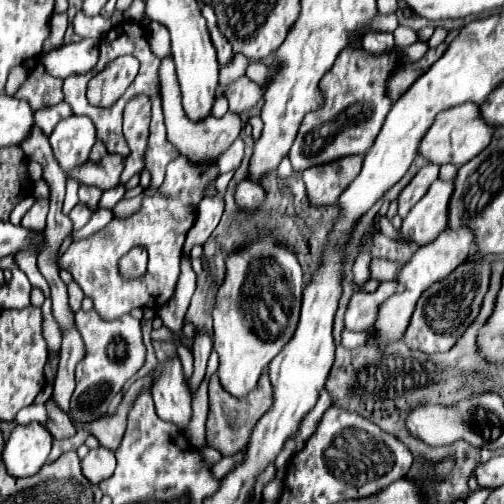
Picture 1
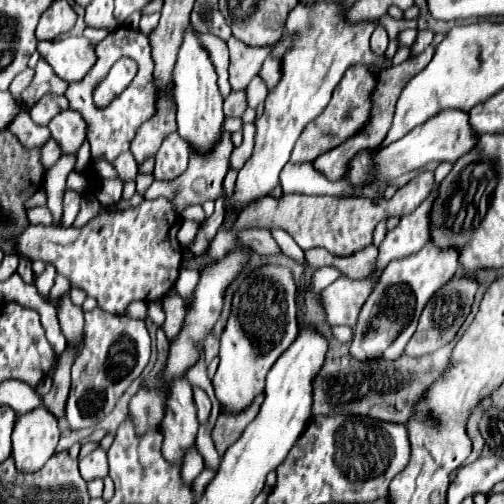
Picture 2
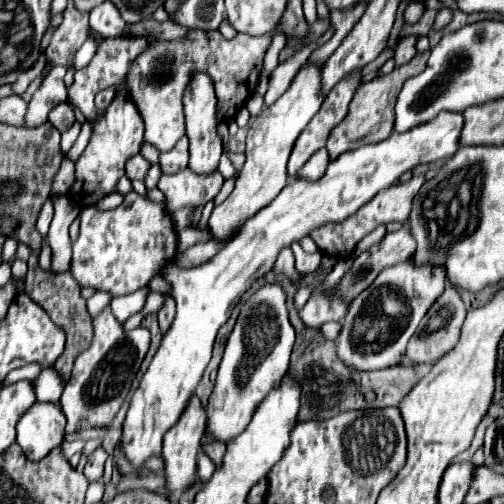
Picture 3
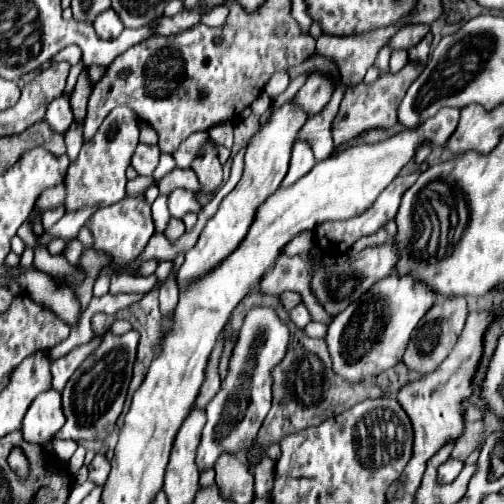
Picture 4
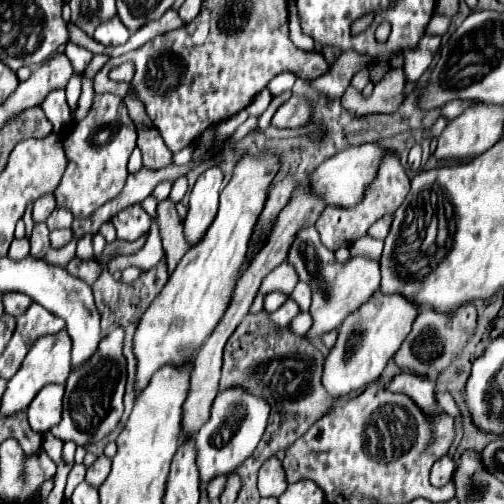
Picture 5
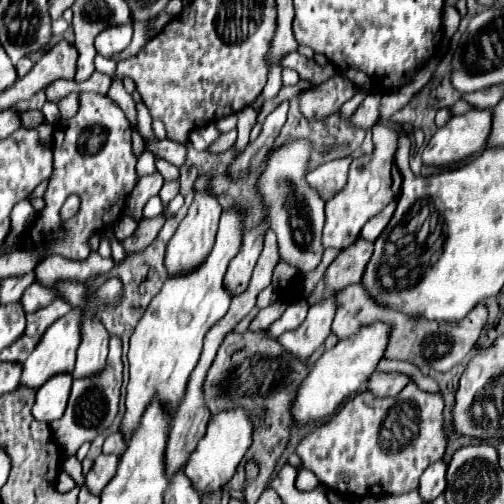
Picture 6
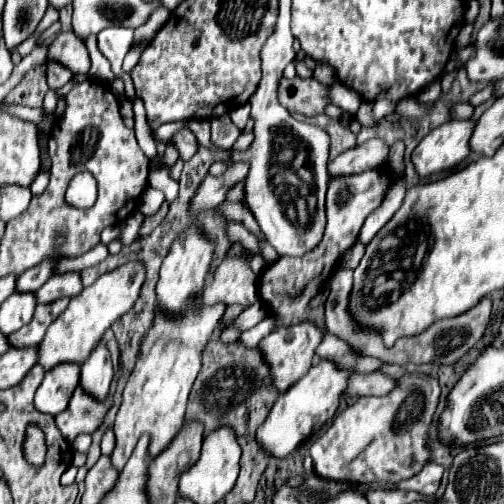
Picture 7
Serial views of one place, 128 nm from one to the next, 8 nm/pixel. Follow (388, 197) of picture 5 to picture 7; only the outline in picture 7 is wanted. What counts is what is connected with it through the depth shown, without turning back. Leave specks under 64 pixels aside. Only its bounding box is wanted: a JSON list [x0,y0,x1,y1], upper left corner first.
[258,101,388,334]

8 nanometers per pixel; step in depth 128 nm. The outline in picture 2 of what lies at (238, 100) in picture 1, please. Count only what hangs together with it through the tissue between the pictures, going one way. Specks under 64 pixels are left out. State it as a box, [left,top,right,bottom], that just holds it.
[246,76,268,109]

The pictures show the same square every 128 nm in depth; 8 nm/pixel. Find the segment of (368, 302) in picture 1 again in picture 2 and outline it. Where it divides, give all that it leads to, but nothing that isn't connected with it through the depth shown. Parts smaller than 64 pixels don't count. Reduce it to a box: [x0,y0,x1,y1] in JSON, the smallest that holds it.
[320,276,376,326]

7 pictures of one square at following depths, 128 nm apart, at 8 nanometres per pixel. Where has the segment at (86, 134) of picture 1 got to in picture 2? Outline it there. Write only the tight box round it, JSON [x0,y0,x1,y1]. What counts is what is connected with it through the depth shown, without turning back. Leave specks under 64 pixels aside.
[48,108,86,226]

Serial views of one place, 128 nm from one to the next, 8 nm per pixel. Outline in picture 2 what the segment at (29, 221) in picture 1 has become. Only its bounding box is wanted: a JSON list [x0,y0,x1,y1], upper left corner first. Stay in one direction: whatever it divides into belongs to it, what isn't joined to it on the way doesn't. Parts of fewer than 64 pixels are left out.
[28,206,52,226]

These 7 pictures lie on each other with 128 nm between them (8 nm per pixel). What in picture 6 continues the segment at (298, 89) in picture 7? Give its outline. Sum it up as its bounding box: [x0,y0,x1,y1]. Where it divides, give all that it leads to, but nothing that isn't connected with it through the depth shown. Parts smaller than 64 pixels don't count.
[298,74,356,120]

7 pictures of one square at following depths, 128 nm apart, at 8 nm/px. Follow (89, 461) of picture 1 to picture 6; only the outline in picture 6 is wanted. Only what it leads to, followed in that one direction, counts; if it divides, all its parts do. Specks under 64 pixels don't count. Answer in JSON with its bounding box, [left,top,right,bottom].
[86,454,118,494]

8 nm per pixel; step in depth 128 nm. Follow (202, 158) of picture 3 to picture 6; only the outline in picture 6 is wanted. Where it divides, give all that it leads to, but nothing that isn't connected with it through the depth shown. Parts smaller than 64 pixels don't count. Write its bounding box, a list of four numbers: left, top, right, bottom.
[164,176,222,276]

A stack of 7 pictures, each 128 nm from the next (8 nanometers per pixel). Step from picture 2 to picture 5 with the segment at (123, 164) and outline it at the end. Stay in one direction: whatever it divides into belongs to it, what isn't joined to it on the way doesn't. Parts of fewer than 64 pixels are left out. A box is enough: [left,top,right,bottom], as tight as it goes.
[138,126,172,168]

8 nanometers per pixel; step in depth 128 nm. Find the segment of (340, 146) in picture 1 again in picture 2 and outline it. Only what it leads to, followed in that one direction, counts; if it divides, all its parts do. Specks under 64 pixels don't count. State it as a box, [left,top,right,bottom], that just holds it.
[290,64,376,162]

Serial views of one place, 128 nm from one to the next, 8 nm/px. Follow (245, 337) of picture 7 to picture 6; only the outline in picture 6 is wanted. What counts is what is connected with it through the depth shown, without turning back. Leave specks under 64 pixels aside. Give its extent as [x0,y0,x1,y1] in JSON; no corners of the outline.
[266,298,308,338]

